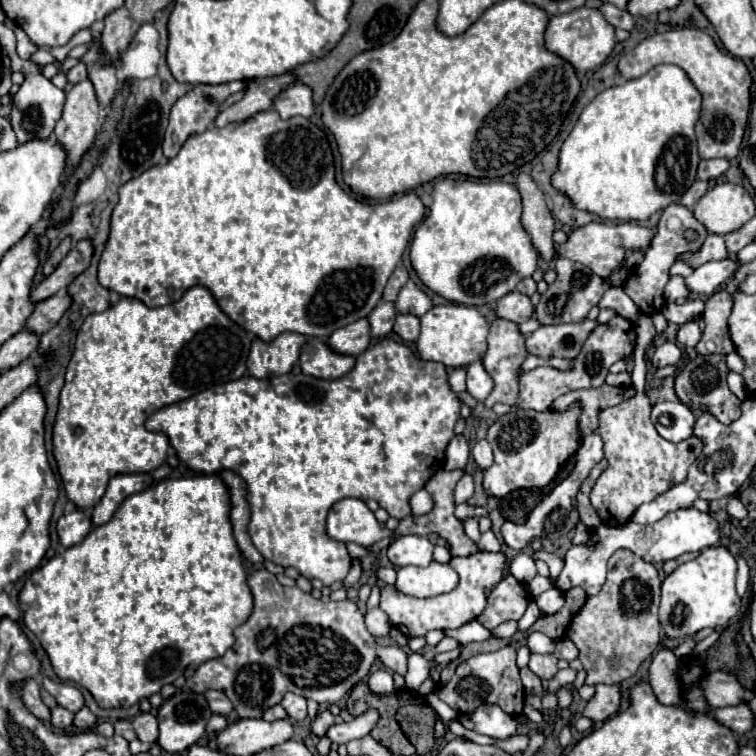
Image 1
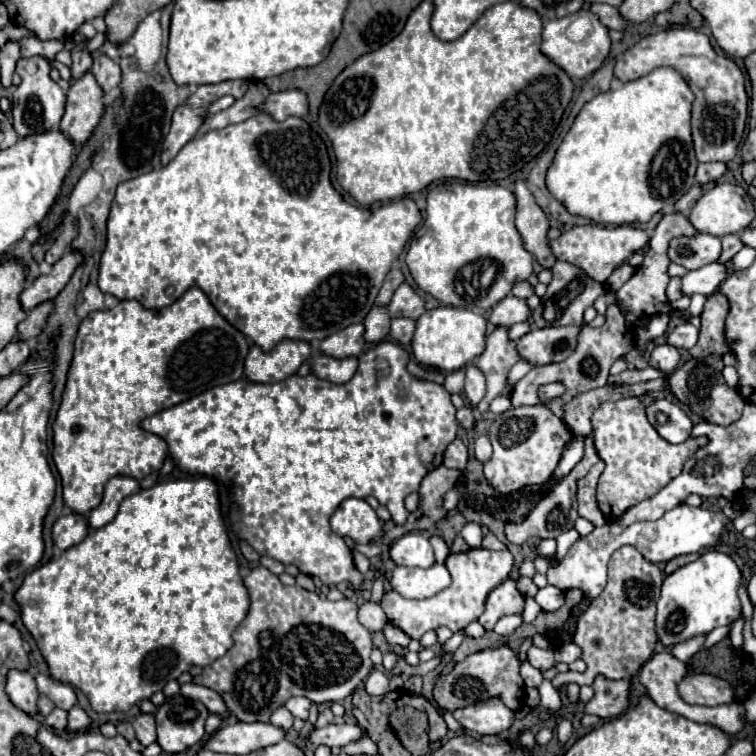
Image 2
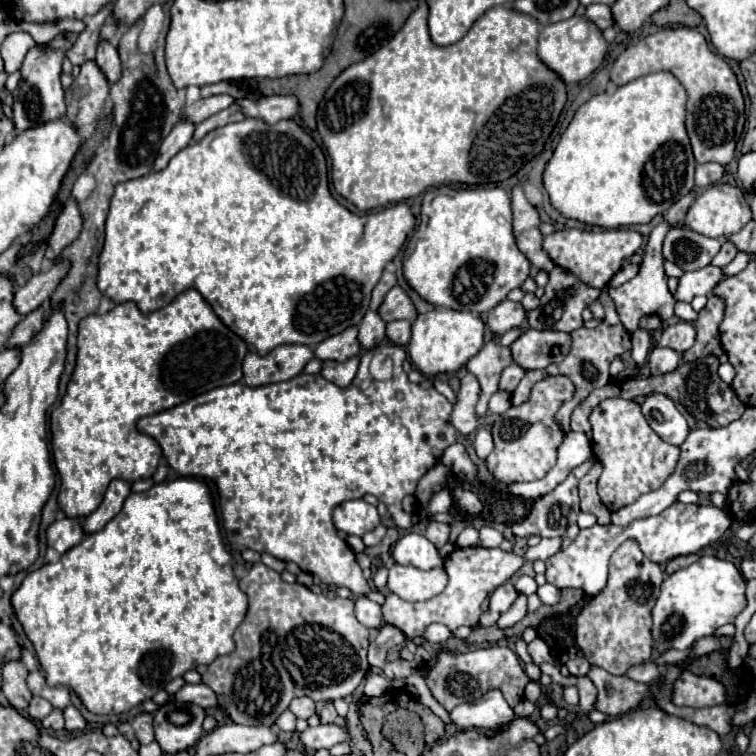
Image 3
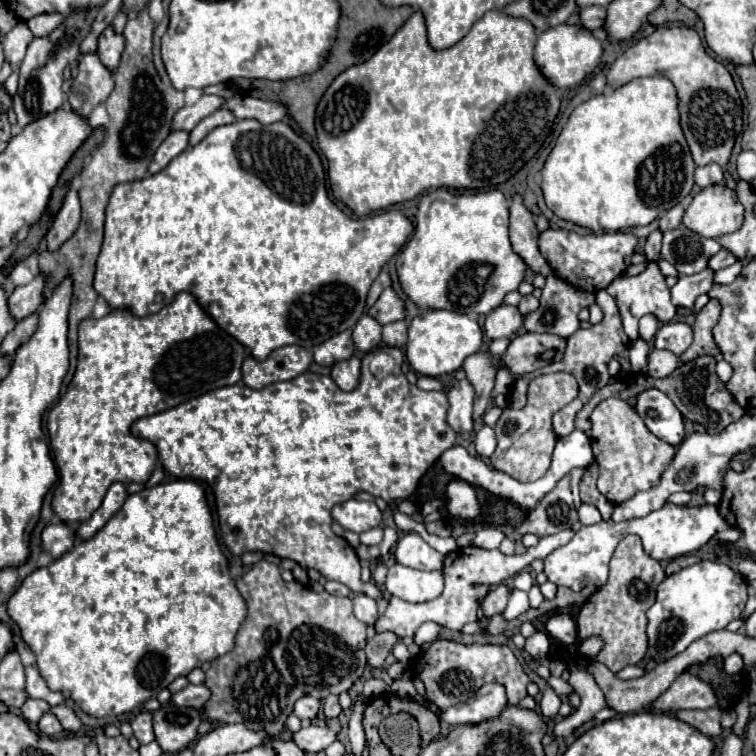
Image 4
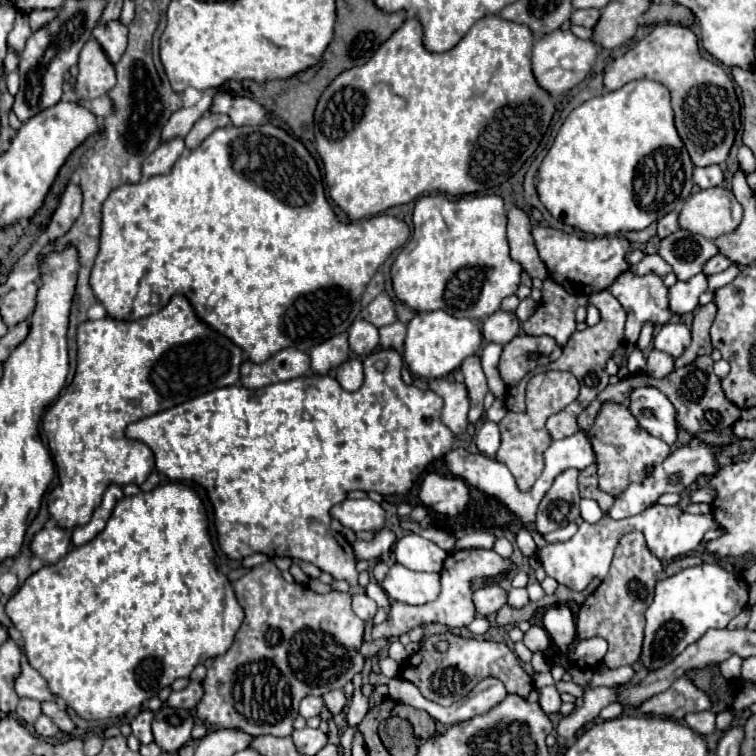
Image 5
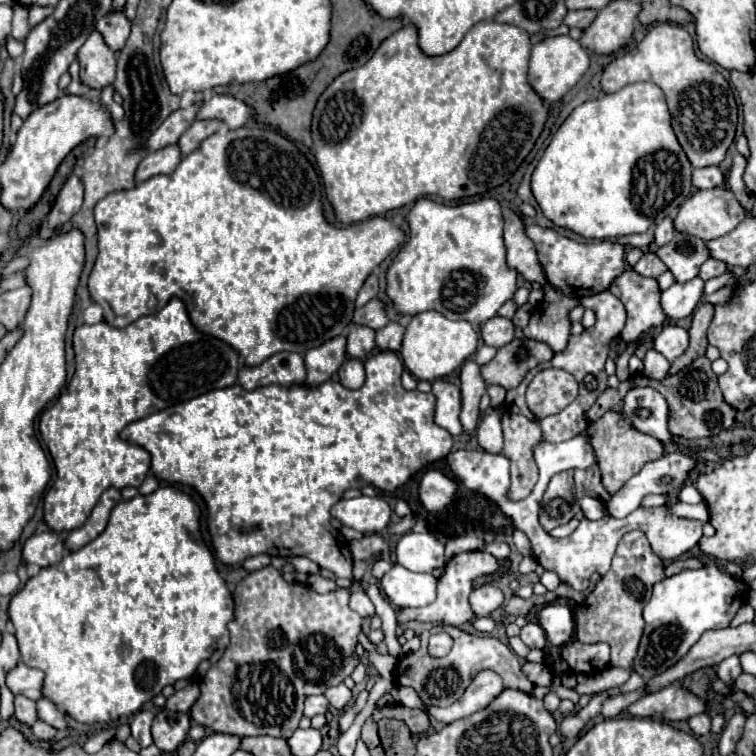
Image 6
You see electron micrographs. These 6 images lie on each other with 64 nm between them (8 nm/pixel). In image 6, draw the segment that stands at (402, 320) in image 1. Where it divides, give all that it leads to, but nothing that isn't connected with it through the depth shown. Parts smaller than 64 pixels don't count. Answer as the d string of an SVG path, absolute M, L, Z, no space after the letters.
M390 322L388 326L376 330L376 348L378 348L378 350L398 352L398 350L400 350L400 344L402 344L402 336L404 336L402 324Z

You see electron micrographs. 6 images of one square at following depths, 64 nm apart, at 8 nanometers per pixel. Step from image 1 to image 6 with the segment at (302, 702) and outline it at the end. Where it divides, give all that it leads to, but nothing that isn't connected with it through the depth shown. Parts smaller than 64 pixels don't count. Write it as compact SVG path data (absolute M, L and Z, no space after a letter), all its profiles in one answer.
M308 696L306 698L306 706L304 706L304 716L308 718L314 718L316 714L326 714L328 712L328 700L326 696Z

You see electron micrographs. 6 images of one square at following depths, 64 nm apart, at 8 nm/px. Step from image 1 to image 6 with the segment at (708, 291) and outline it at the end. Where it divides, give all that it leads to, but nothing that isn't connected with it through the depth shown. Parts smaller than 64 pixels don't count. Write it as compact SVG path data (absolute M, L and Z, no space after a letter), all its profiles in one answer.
M694 278L684 284L678 284L678 282L672 284L668 290L662 292L662 298L660 298L664 314L670 320L688 318L702 298L702 288L704 288L704 282L700 278Z

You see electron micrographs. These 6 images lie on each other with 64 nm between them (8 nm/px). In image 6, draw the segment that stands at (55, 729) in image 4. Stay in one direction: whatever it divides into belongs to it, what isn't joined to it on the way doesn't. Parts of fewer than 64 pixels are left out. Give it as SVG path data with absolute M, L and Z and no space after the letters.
M38 720L38 722L32 726L32 734L34 734L36 740L52 740L54 734L56 734L56 730L54 730L52 726L44 724L42 720Z

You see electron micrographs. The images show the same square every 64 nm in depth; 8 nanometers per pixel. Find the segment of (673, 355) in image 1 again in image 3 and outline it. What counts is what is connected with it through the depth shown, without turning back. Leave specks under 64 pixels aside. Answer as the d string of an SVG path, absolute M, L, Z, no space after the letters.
M654 346L652 352L648 354L648 368L654 376L662 376L668 372L674 372L680 364L680 354L674 352L672 348L660 348Z

